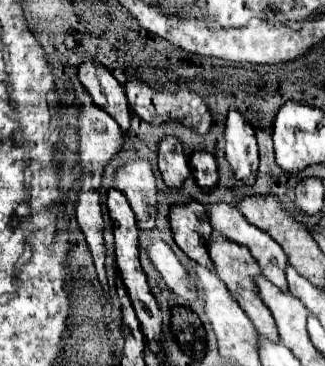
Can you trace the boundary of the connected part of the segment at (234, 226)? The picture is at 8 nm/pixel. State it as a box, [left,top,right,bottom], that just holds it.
[210,203,288,291]

